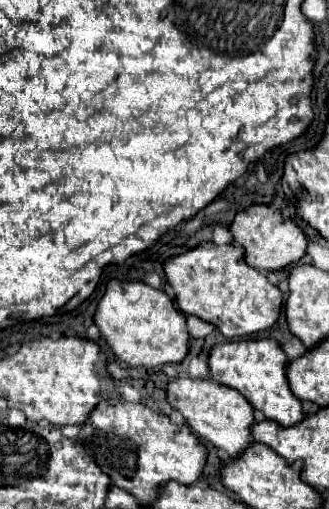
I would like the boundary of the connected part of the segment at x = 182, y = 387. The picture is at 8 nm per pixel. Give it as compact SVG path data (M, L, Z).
M177 377L167 385L167 401L173 409L181 411L187 425L203 439L213 443L215 447L223 449L229 457L237 457L243 449L253 441L251 439L251 423L253 423L253 407L247 399L213 379L189 379Z

